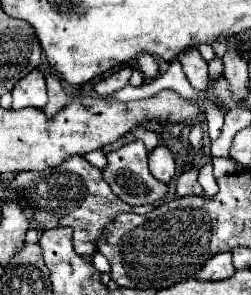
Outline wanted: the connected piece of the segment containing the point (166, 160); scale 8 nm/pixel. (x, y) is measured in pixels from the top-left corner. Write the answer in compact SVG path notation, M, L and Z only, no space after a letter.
M159 145L149 153L149 169L153 175L157 175L159 181L171 183L175 177L175 161L167 147Z

